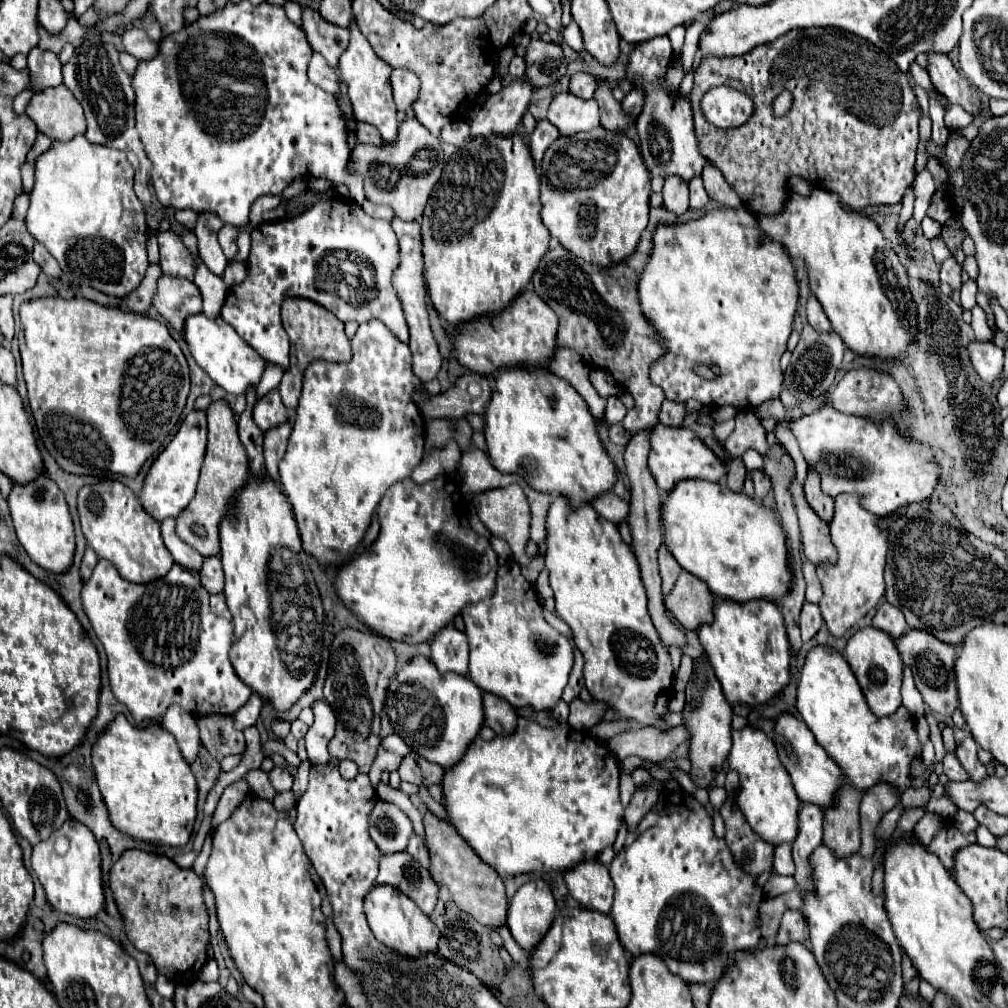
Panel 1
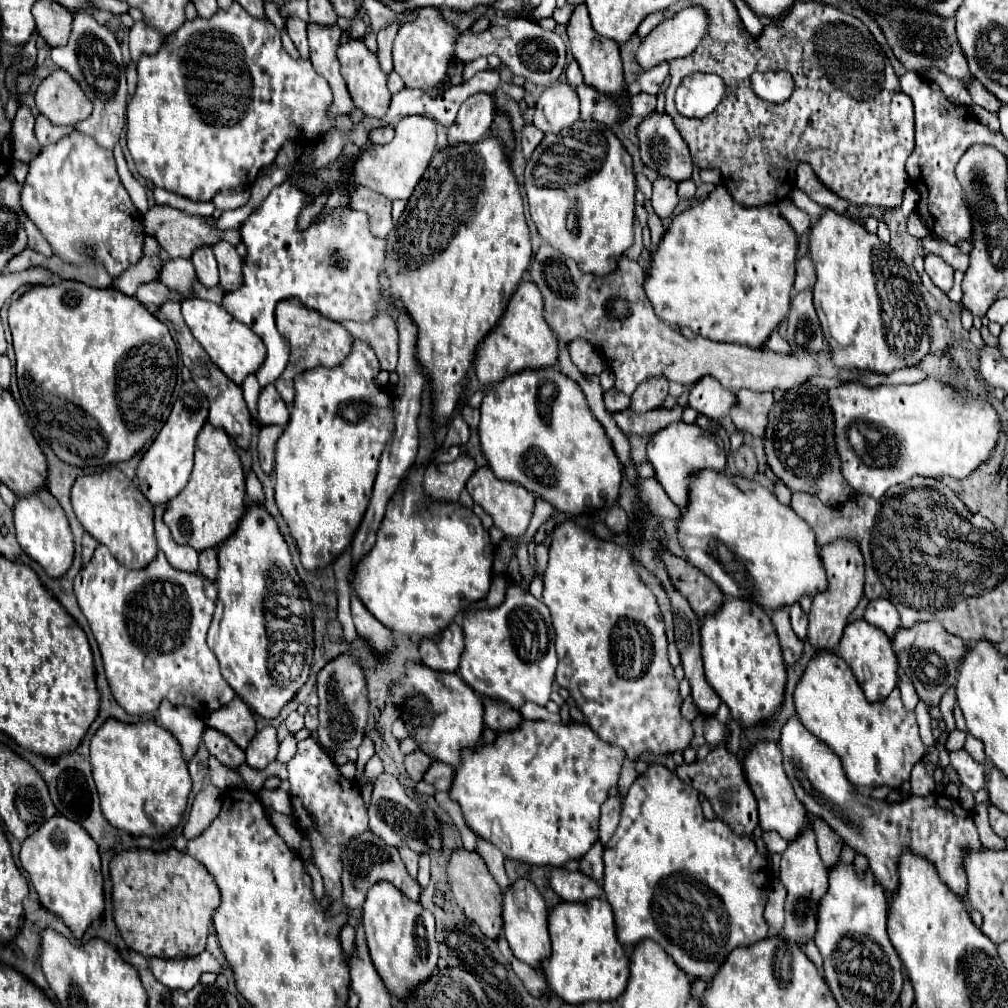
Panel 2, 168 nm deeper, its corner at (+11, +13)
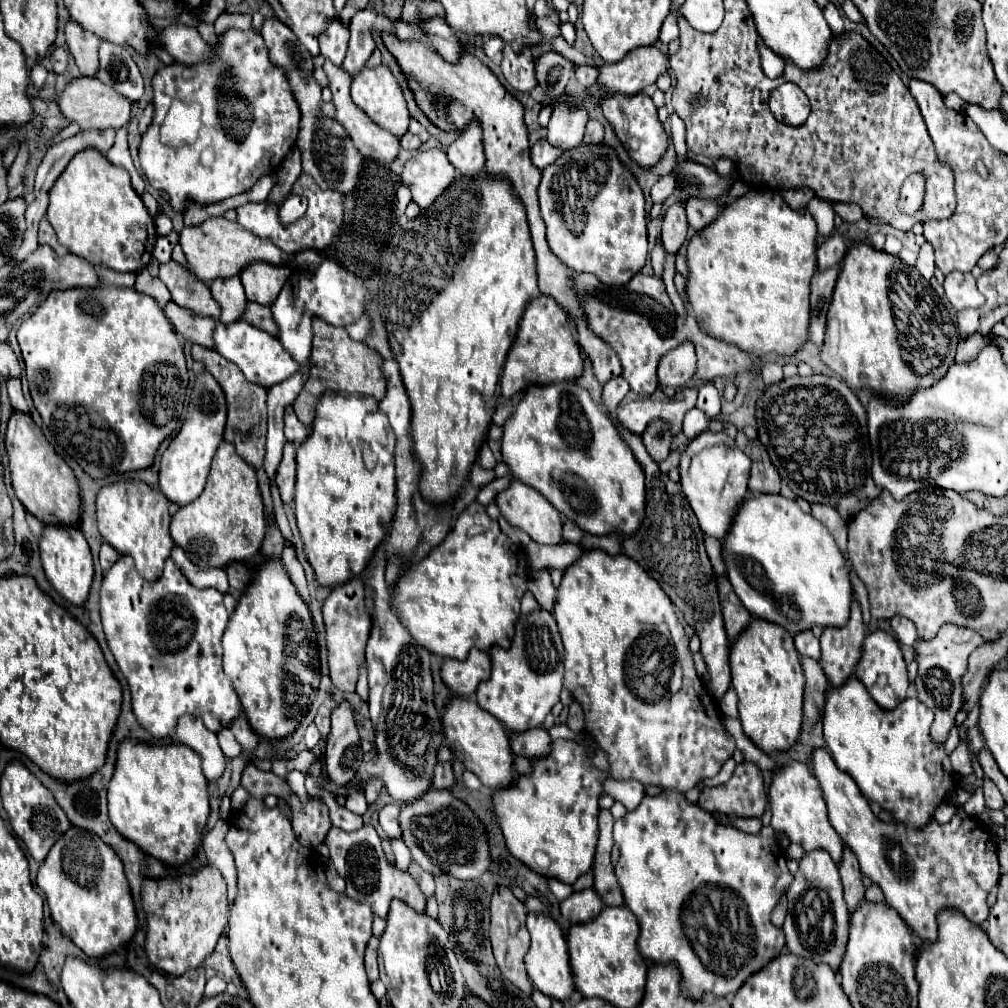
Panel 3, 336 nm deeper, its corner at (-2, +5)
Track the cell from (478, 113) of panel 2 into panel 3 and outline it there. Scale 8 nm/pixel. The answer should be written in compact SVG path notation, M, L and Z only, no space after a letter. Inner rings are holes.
M477 121L459 133L457 141L447 149L447 157L463 177L477 177L483 173L485 153L481 143L481 127Z

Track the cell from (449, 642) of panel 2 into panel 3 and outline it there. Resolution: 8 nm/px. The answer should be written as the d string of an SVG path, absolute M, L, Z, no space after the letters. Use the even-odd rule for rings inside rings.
M473 649L467 661L445 659L441 667L445 685L459 697L471 697L481 681L491 677L491 657L485 651Z

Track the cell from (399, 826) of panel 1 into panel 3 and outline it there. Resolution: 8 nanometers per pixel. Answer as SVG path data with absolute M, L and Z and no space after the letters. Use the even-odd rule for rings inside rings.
M429 789L419 801L401 807L403 841L413 861L433 875L449 873L457 879L477 879L491 865L487 829L473 809L447 789Z

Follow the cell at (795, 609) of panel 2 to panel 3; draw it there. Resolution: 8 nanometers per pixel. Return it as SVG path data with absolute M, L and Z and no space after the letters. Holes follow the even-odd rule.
M803 631L803 633L797 633L795 635L795 647L801 655L805 657L811 657L815 661L819 661L821 657L821 649L819 649L819 639L811 633L811 631Z

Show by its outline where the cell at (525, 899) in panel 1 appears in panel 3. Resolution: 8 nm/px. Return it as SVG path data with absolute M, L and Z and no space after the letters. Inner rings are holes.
M529 913L527 915L527 929L531 933L531 949L525 955L525 967L529 973L529 979L535 989L545 993L551 999L557 1001L567 1001L571 999L575 991L575 981L571 975L571 965L569 965L569 953L567 953L567 941L563 937L563 931L559 925L543 913Z

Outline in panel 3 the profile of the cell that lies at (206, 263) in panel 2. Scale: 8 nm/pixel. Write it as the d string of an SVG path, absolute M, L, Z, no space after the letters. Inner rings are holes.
M239 277L215 279L213 285L211 285L211 293L223 309L221 321L227 323L227 325L239 321L239 317L241 317L241 313L245 311L245 305L247 305L247 297L245 297L241 279Z

